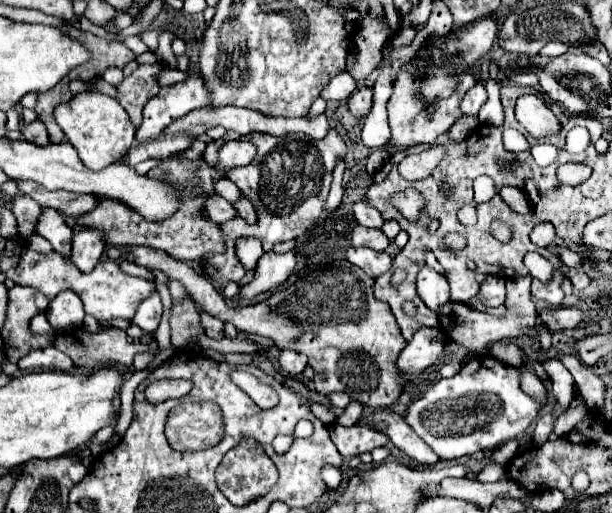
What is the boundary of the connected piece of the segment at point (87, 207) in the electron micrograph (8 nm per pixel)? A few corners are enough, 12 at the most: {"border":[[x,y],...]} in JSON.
{"border":[[17,182],[21,194],[41,206],[79,218],[99,204],[95,196],[49,192],[35,182]]}

